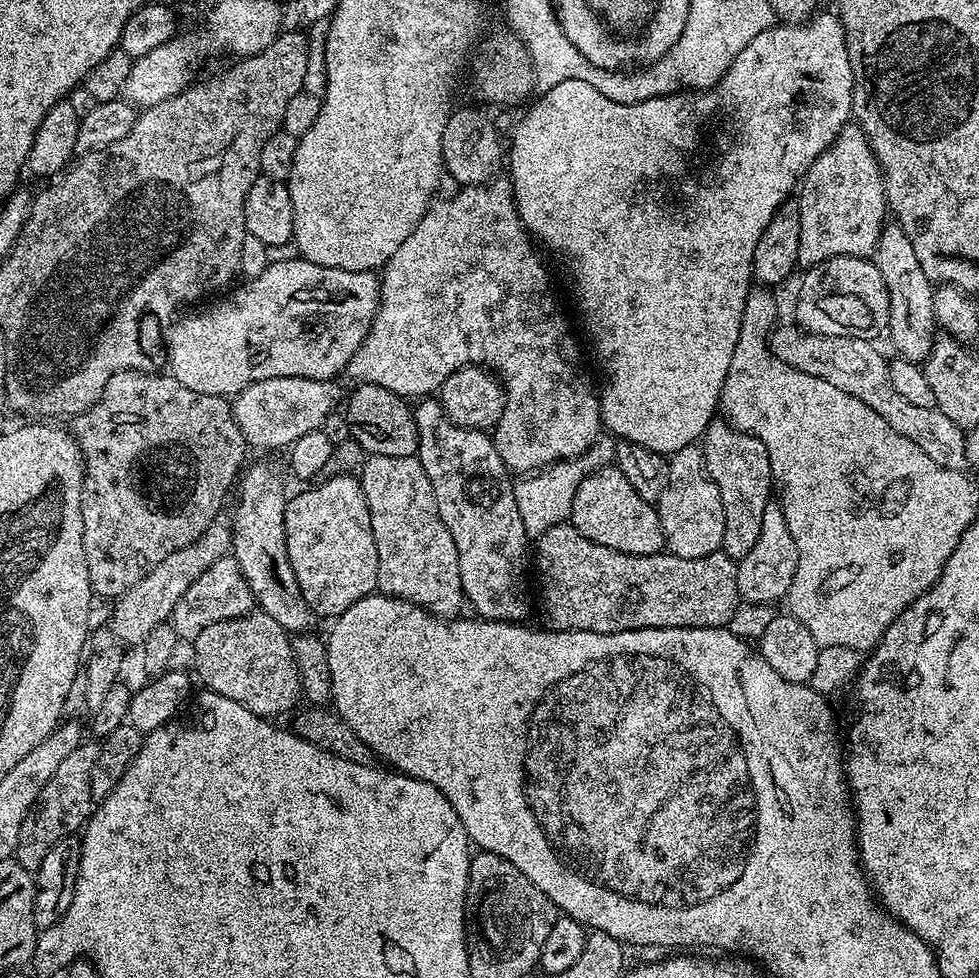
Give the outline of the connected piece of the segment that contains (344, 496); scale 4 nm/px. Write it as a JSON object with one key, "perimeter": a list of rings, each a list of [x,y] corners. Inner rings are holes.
{"perimeter":[[[333,474],[324,479],[305,487],[308,488],[305,492],[298,493],[293,500],[291,497],[285,503],[284,525],[286,550],[290,566],[294,566],[302,598],[312,607],[317,617],[335,618],[350,610],[350,606],[354,606],[354,602],[358,602],[363,596],[371,596],[377,591],[378,550],[374,546],[370,510],[366,506],[366,498],[359,479],[355,475]]]}

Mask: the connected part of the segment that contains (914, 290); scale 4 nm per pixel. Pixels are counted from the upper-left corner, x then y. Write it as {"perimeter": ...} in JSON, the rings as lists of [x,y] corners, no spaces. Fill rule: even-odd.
{"perimeter":[[[890,222],[882,227],[872,261],[882,275],[883,284],[887,290],[886,330],[889,330],[890,340],[898,350],[897,355],[909,362],[922,364],[929,356],[936,337],[932,298],[934,288],[918,262],[910,238],[907,238],[899,224]]]}

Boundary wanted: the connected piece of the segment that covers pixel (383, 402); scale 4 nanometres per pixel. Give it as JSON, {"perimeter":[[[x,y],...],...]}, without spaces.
{"perimeter":[[[360,384],[348,400],[346,419],[351,439],[374,456],[410,456],[416,452],[418,434],[413,409],[408,408],[409,401],[403,396],[396,396],[390,390],[373,384]]]}

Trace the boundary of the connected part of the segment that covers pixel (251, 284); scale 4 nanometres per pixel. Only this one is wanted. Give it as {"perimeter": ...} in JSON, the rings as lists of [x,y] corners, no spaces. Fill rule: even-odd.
{"perimeter":[[[303,258],[295,259],[273,259],[266,270],[262,270],[262,274],[247,281],[245,288],[233,287],[225,300],[206,309],[189,328],[182,329],[173,338],[172,345],[170,340],[166,356],[168,352],[172,359],[171,375],[179,384],[202,394],[232,398],[249,384],[270,378],[297,376],[311,380],[332,380],[347,369],[352,355],[366,338],[380,305],[380,280],[377,273],[323,268]]]}

